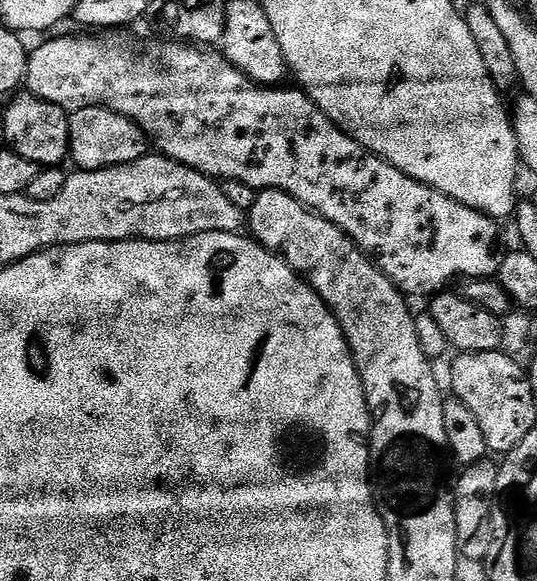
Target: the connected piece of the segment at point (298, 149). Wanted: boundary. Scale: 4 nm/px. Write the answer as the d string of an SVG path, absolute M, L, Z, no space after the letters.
M49 39L42 47L32 48L29 51L29 64L25 74L24 86L28 94L39 97L48 103L63 108L67 112L75 112L88 107L106 107L131 121L135 121L145 130L145 135L150 144L167 159L173 159L185 167L195 169L199 173L208 175L214 181L239 181L248 187L254 187L259 191L282 191L291 197L295 197L298 203L302 203L310 211L322 215L327 221L331 221L344 235L349 236L374 263L386 277L394 283L398 291L406 296L425 295L432 297L444 292L445 287L452 279L491 279L501 270L503 251L497 248L498 220L485 215L481 211L471 209L459 201L450 199L449 196L439 193L434 187L415 181L407 177L399 169L395 169L390 163L384 163L377 155L371 155L364 147L360 147L349 135L343 134L337 126L312 101L308 95L300 89L294 89L289 85L275 87L263 87L259 83L252 83L247 76L231 61L225 59L224 54L213 49L202 49L196 45L190 45L184 41L168 41L169 43L149 43L146 47L132 47L129 43L104 43L101 39Z

